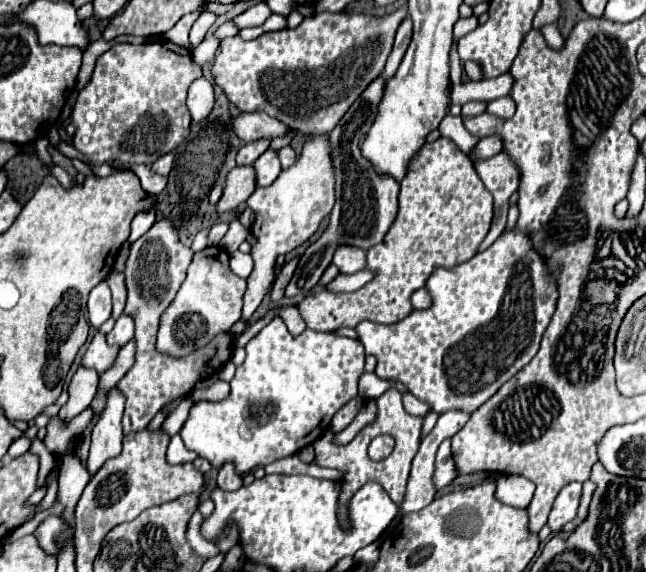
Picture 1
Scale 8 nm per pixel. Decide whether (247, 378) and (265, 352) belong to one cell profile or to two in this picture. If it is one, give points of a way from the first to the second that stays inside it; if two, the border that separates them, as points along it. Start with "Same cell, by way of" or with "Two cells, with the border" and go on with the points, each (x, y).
Same cell, by way of (258, 372)

